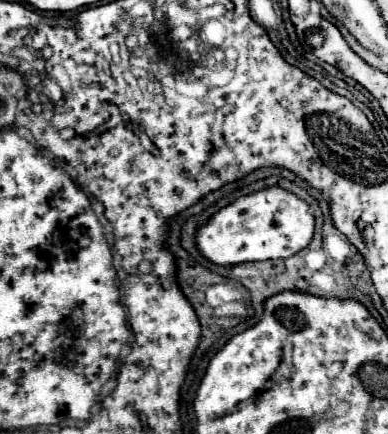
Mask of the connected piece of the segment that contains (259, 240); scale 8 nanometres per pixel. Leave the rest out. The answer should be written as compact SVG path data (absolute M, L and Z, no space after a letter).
M271 187L239 197L235 203L213 215L207 225L199 227L197 247L209 261L217 265L291 257L309 245L313 227L315 219L305 201L289 191Z

